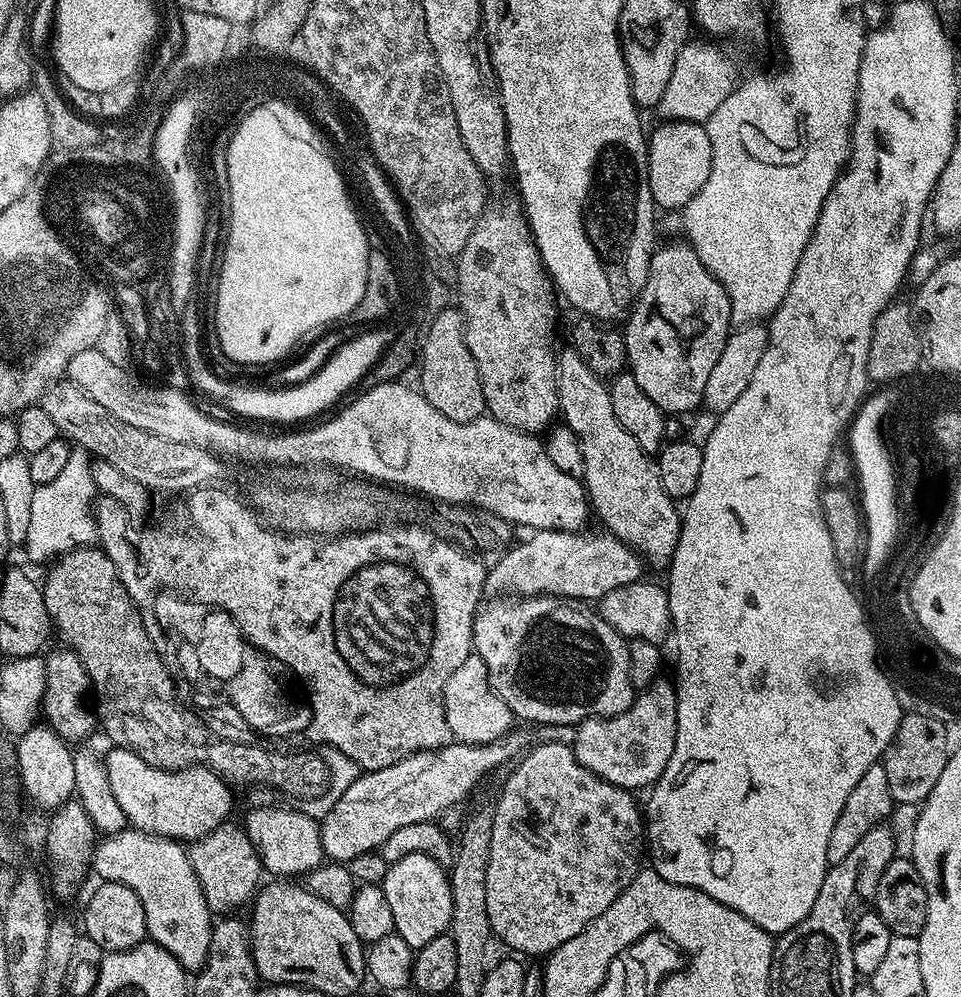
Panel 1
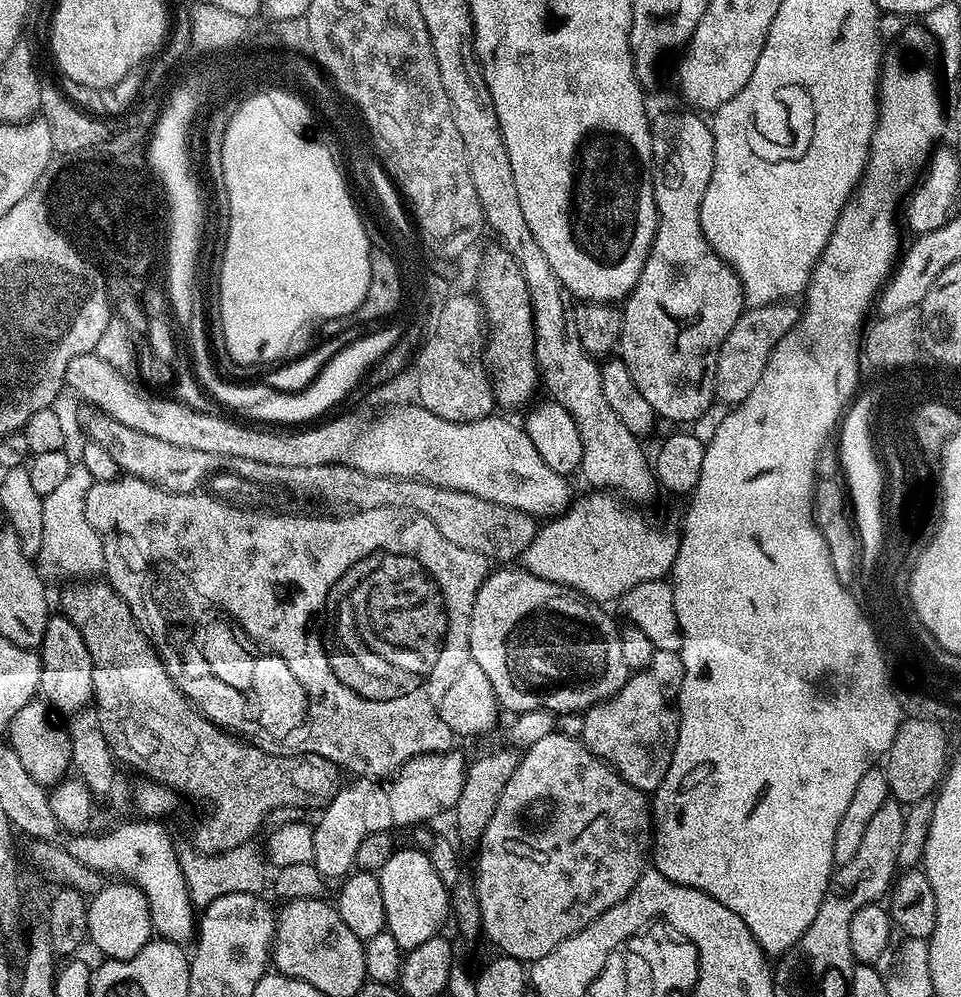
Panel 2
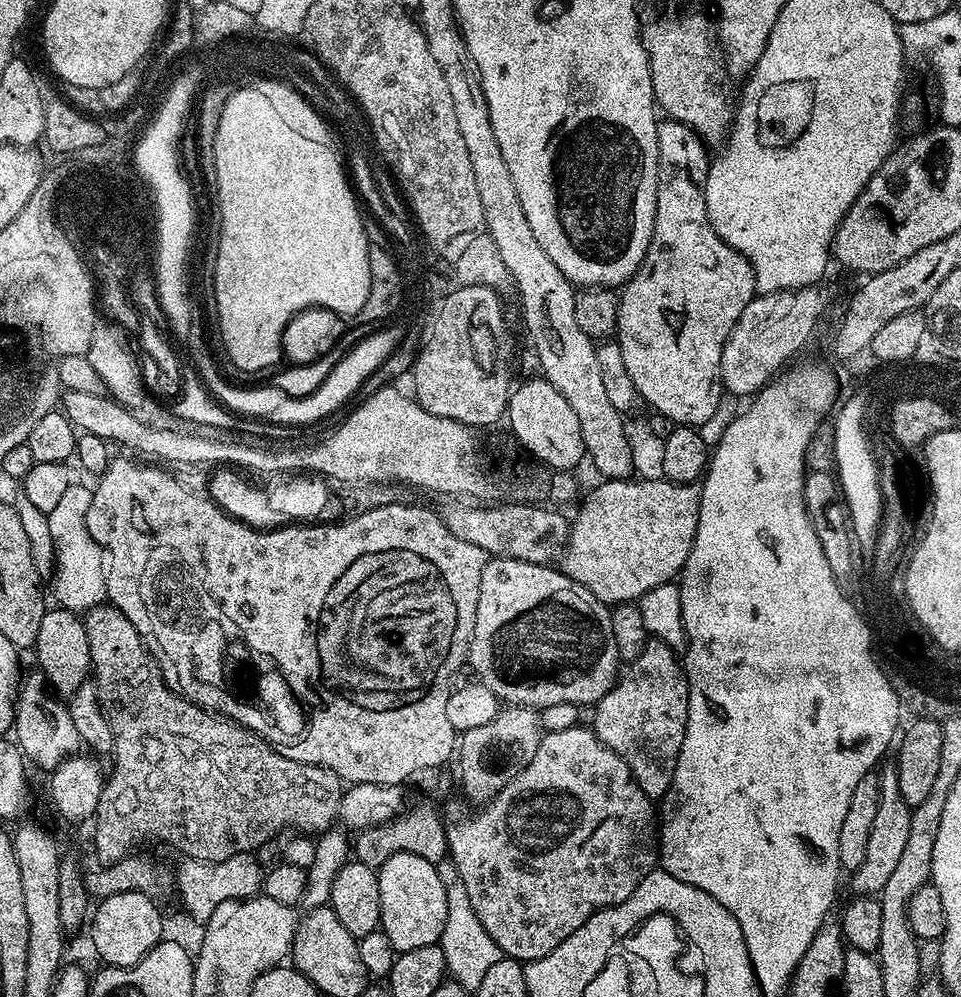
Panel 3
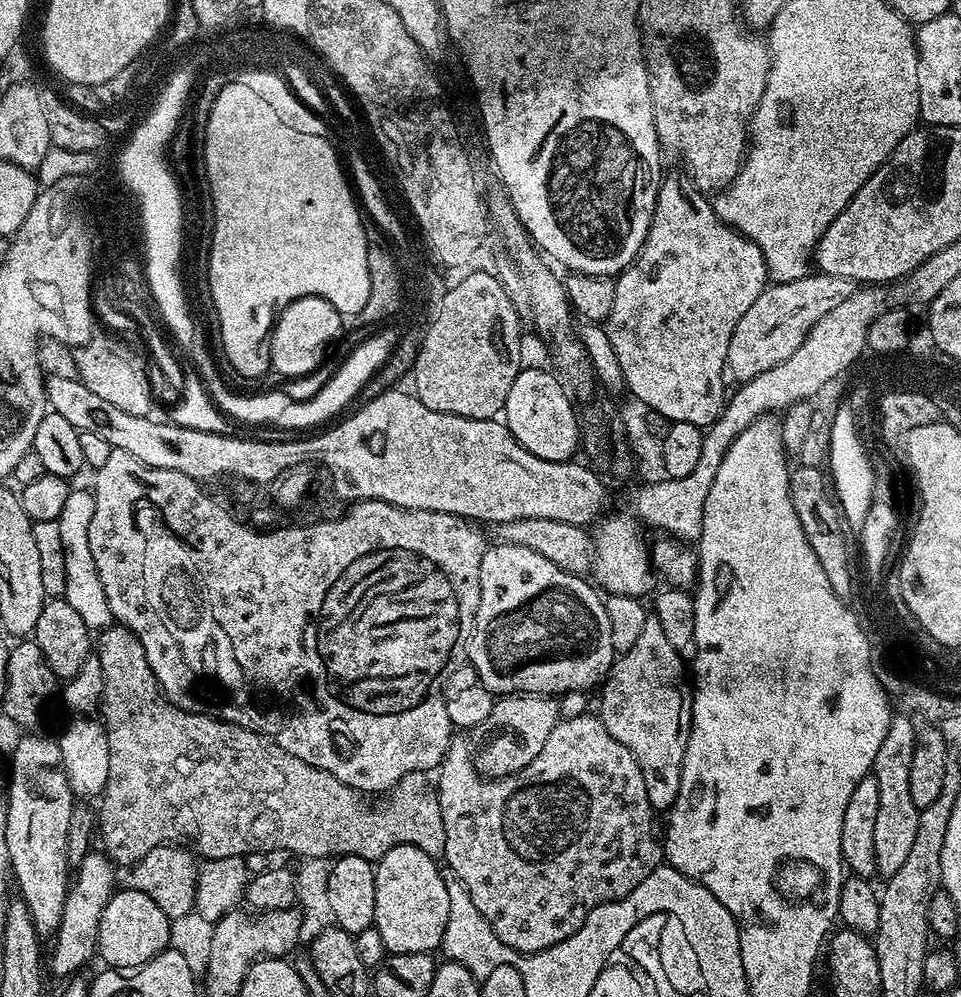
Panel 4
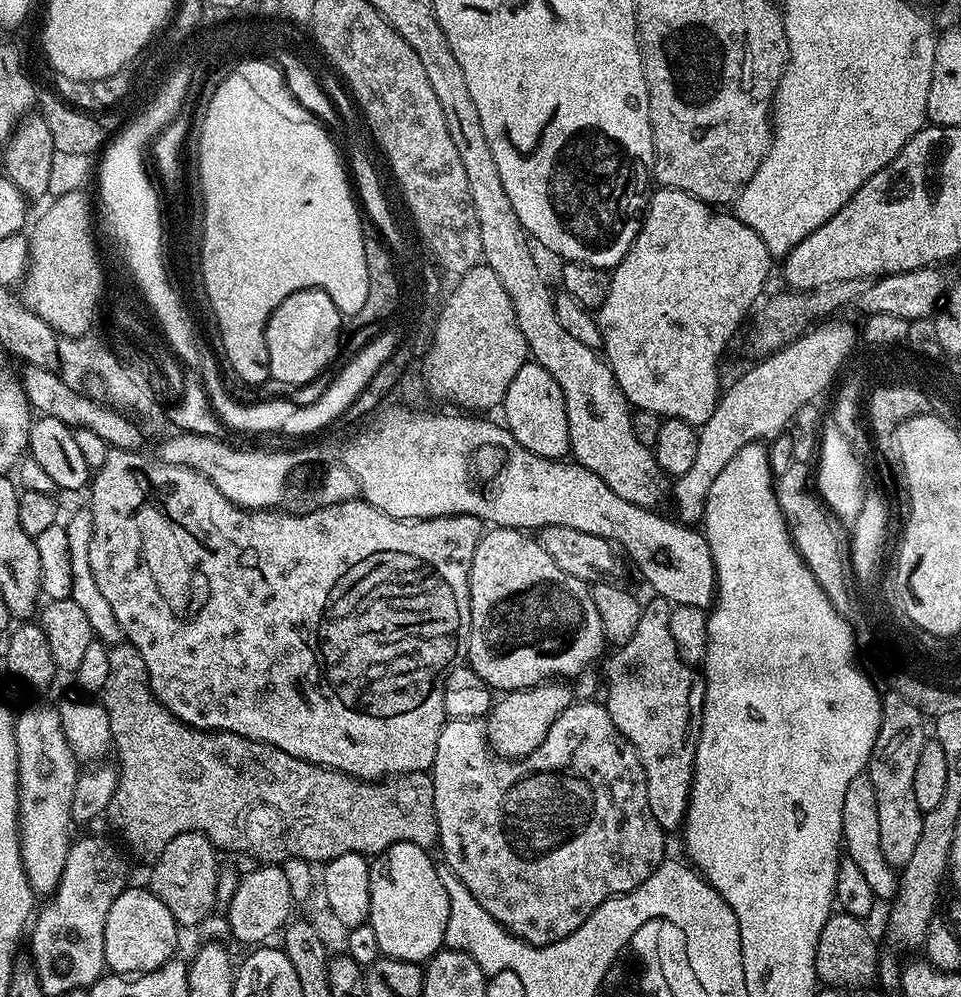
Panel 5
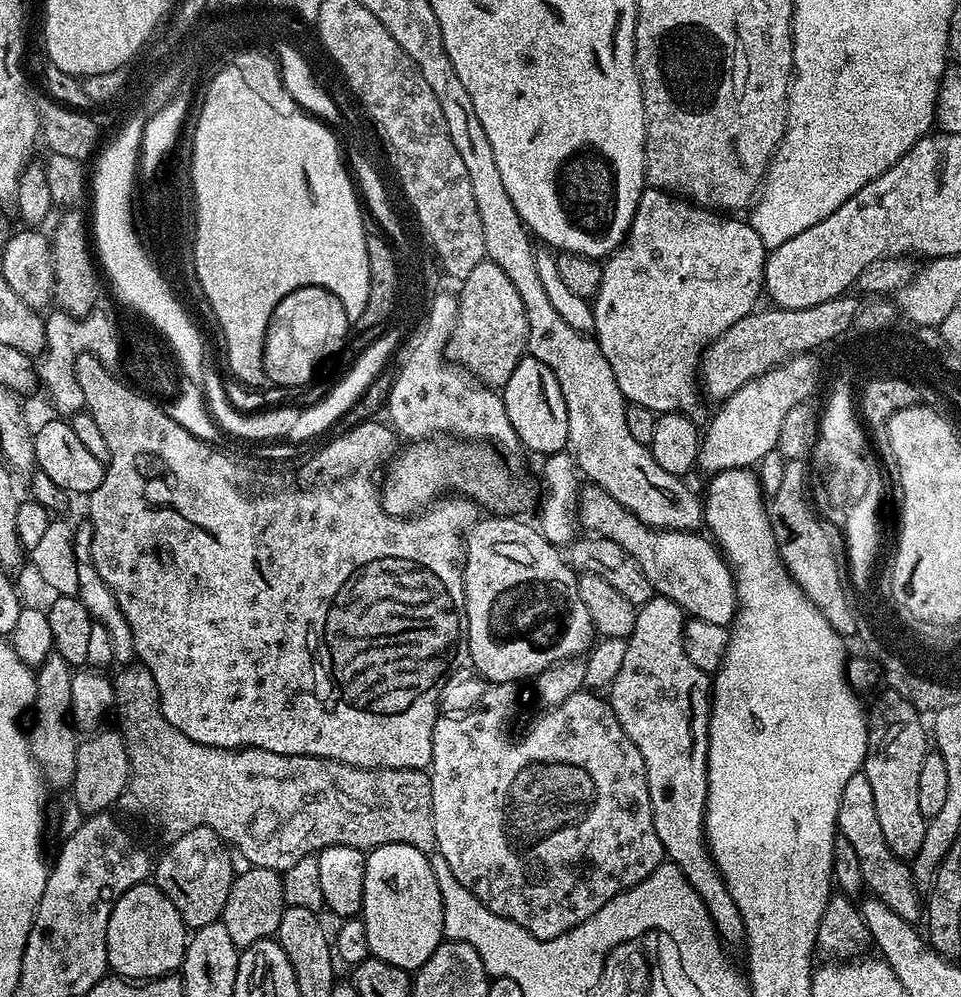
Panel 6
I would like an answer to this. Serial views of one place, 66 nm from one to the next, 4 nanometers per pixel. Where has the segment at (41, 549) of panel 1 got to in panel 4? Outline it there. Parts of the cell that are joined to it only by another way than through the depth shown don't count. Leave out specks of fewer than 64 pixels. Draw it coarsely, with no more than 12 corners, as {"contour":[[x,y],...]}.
{"contour":[[73,489],[56,523],[63,599],[89,631],[113,623],[93,551],[95,495]]}

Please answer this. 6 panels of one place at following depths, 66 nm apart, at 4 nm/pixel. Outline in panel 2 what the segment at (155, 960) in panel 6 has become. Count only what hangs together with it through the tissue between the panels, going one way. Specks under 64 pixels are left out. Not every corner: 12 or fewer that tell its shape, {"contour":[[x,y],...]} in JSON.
{"contour":[[108,882],[88,900],[88,940],[129,960],[153,939],[146,894]]}

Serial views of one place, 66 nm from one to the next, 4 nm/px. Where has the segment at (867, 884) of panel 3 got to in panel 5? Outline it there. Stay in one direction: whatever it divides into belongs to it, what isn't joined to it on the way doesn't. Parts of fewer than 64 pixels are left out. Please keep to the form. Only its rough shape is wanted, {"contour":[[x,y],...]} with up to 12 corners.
{"contour":[[889,690],[866,769],[882,854],[910,862],[925,812],[914,770],[925,713]]}

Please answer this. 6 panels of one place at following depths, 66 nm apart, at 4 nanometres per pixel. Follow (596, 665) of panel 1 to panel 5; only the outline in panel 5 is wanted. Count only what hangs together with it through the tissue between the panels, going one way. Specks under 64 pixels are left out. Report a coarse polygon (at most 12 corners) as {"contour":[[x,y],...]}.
{"contour":[[489,527],[467,663],[493,690],[573,678],[606,649],[589,585]]}

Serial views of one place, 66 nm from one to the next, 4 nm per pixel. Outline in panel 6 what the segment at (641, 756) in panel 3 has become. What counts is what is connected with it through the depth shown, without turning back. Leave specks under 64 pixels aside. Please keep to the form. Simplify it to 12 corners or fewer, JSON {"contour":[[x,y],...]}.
{"contour":[[637,607],[610,703],[654,830],[721,941],[744,919],[704,839],[709,673],[686,613]]}

